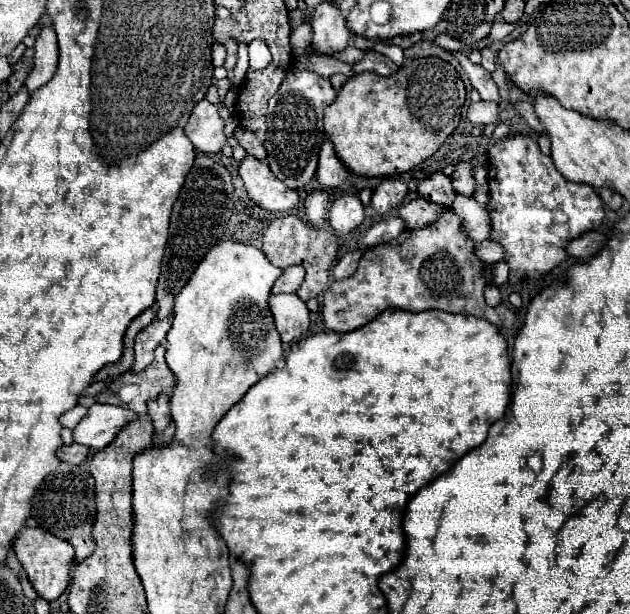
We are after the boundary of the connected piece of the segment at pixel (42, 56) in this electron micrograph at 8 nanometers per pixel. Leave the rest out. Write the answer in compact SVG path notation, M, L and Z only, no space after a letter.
M51 26L41 28L41 34L37 36L33 50L35 50L35 58L33 58L35 64L25 80L25 88L29 90L29 96L35 90L39 90L41 86L45 86L57 70L59 46L57 46L57 38L55 38L55 30Z

